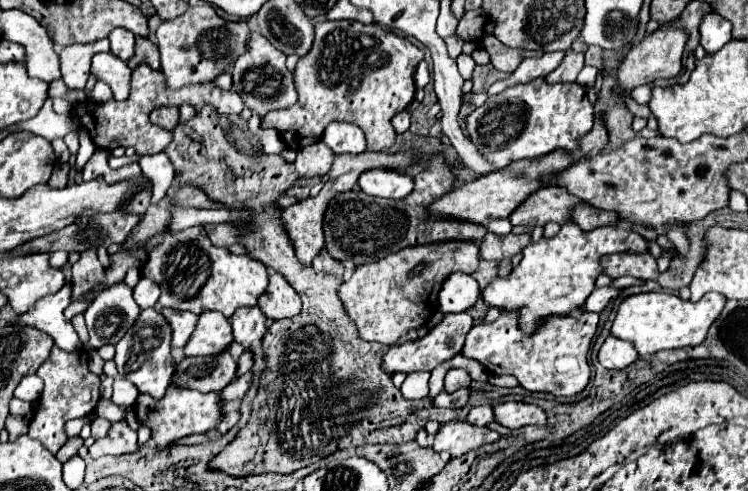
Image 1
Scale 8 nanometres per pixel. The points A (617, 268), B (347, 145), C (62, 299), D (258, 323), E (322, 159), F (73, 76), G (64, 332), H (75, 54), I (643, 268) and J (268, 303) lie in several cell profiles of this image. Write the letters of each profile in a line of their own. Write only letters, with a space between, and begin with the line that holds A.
A I
B
C G
D
E
F H
J

